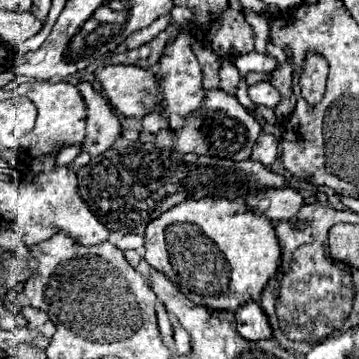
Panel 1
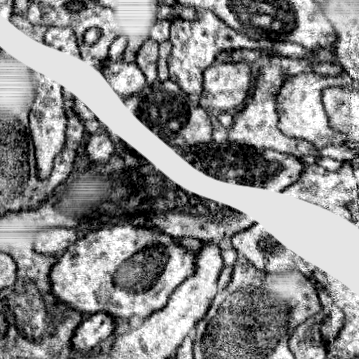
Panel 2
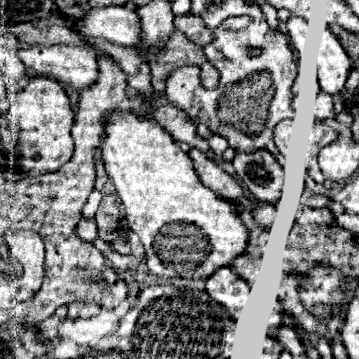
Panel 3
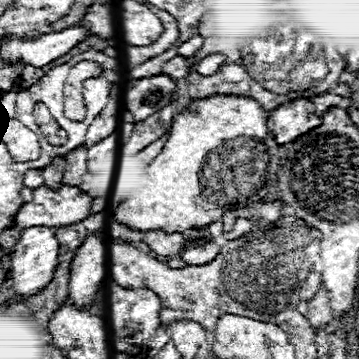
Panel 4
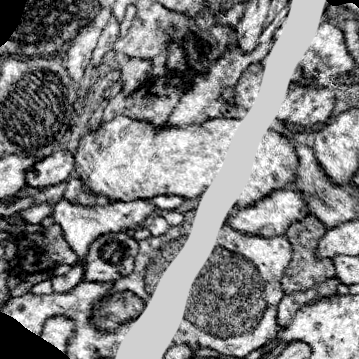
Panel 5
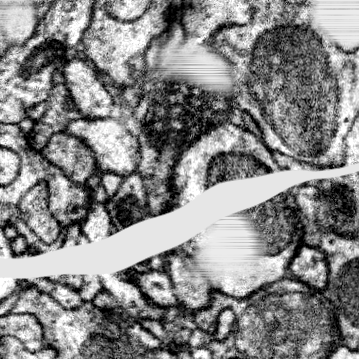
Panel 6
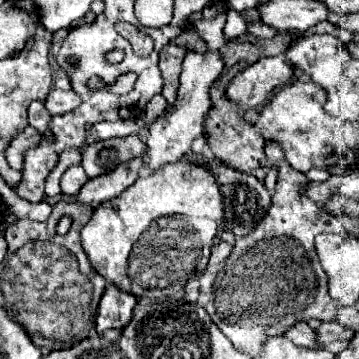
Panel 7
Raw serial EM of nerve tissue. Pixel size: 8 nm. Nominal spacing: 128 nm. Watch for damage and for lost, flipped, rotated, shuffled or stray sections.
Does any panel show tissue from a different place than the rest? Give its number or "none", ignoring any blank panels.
none

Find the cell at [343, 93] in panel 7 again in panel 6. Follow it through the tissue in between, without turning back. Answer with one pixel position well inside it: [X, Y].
[24, 75]

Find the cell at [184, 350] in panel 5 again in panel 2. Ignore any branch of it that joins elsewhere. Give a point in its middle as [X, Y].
[125, 80]

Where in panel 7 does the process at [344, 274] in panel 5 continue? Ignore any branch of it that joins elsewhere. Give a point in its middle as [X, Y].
[169, 137]

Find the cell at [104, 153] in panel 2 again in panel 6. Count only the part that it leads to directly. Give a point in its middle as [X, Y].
[158, 287]

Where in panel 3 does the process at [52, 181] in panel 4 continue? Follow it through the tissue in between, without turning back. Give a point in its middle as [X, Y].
[194, 27]

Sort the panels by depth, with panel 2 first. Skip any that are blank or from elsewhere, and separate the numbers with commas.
2, 1, 6, 7, 4, 3, 5

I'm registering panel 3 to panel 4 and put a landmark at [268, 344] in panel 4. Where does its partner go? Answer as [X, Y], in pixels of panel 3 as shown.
[14, 281]

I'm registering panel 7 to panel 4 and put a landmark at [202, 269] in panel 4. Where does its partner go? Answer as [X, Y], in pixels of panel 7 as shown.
[267, 219]

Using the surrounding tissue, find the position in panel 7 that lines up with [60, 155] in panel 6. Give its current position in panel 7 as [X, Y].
[172, 64]

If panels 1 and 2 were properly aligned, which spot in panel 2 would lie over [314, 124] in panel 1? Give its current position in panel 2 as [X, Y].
[36, 134]

